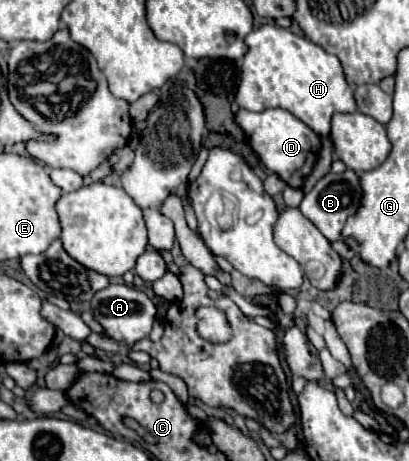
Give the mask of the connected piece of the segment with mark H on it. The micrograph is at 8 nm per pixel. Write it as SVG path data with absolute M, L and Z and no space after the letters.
M261 25L245 37L245 43L249 51L243 61L241 83L235 95L239 107L249 111L271 107L287 109L321 137L331 133L331 117L335 113L357 111L353 87L345 79L341 61L319 45L279 25Z

